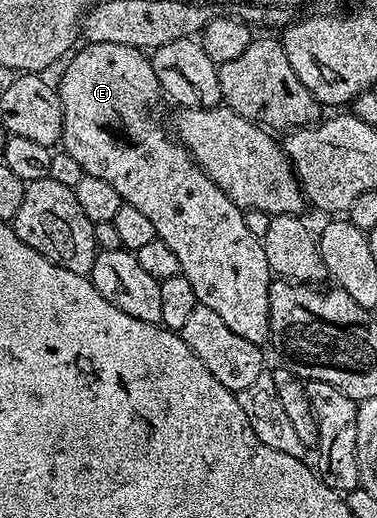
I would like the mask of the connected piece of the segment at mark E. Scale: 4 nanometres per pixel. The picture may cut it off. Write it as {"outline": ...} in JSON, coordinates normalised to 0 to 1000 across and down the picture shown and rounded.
{"outline":[[[228,83],[210,89],[172,122],[175,139],[149,160],[170,210],[162,290],[212,317],[218,336],[286,349],[286,357],[318,373],[326,392],[350,396],[350,403],[371,403],[371,411],[403,427],[416,461],[435,465],[435,473],[467,488],[480,529],[499,535],[499,550],[509,550],[509,566],[520,566],[533,591],[565,597],[605,625],[605,635],[615,635],[615,643],[655,658],[703,664],[716,651],[711,566],[721,525],[700,496],[695,463],[668,458],[658,434],[647,434],[645,402],[621,394],[605,373],[594,373],[573,349],[528,326],[504,293],[443,247],[440,255],[419,245],[408,205],[424,193],[430,168],[414,156],[398,106],[340,87]]]}

